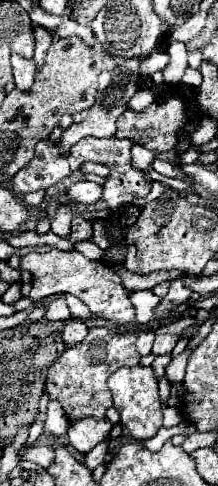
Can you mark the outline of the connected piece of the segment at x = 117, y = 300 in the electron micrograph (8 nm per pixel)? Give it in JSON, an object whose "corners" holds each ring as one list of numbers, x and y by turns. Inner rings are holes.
{"corners":[[53,249,49,253,27,253,21,257,21,269,27,269,35,275,37,281,33,281,29,299,33,303,41,301,43,297,55,295,55,293,71,293,77,299,81,299,93,313,113,319,119,323,127,323,135,319,135,309,129,301,129,291,121,285,117,273,105,265,103,261,91,261,83,253,71,249,71,251,61,251]]}

